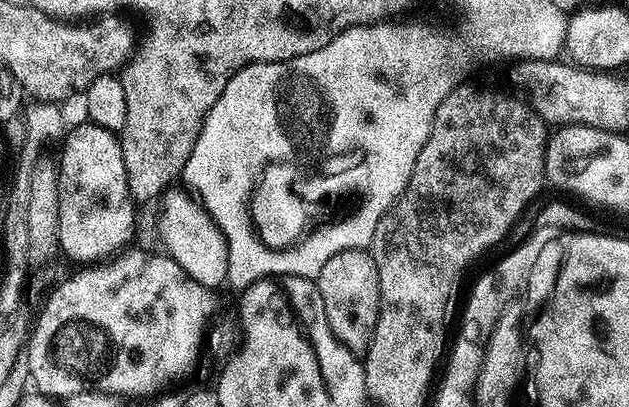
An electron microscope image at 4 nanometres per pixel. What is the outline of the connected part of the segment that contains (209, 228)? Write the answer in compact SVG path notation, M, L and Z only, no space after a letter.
M187 193L174 194L166 202L166 211L162 214L162 238L166 241L165 249L170 257L196 280L211 288L223 285L228 276L228 246L220 228L210 214Z

